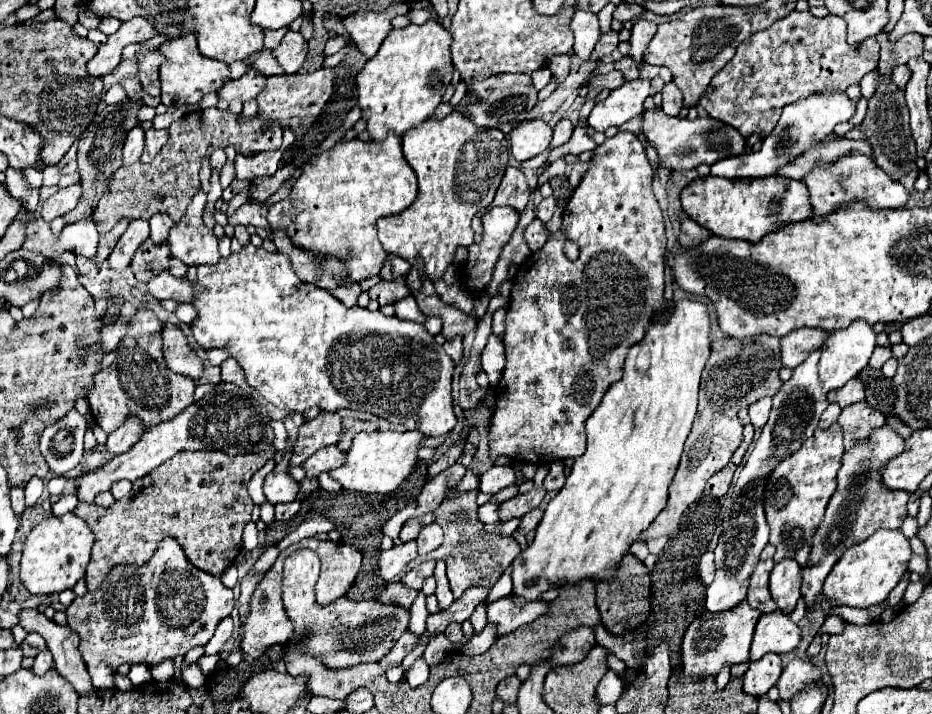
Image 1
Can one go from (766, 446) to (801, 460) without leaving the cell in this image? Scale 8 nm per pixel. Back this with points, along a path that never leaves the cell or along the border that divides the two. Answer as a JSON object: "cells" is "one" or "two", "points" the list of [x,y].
{"cells":"two","points":[[764,488],[769,474],[773,472],[777,464],[784,460],[785,456],[796,452],[804,444],[805,440],[813,437],[816,429],[818,429]]}

